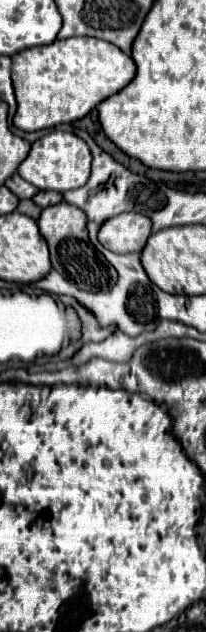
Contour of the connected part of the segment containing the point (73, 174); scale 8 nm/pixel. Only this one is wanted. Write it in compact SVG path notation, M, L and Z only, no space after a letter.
M51 132L31 144L29 156L19 164L17 174L31 182L39 190L73 190L89 180L91 172L91 152L87 144L71 132Z

